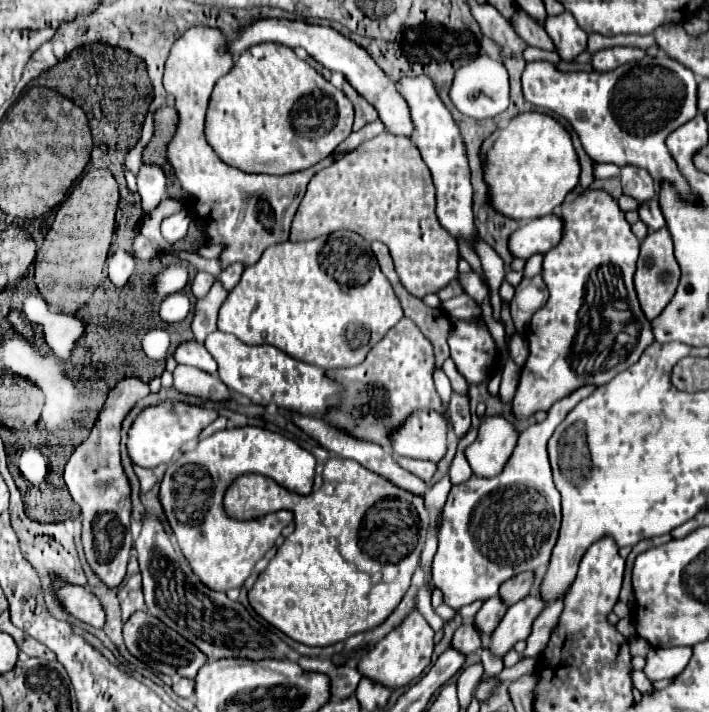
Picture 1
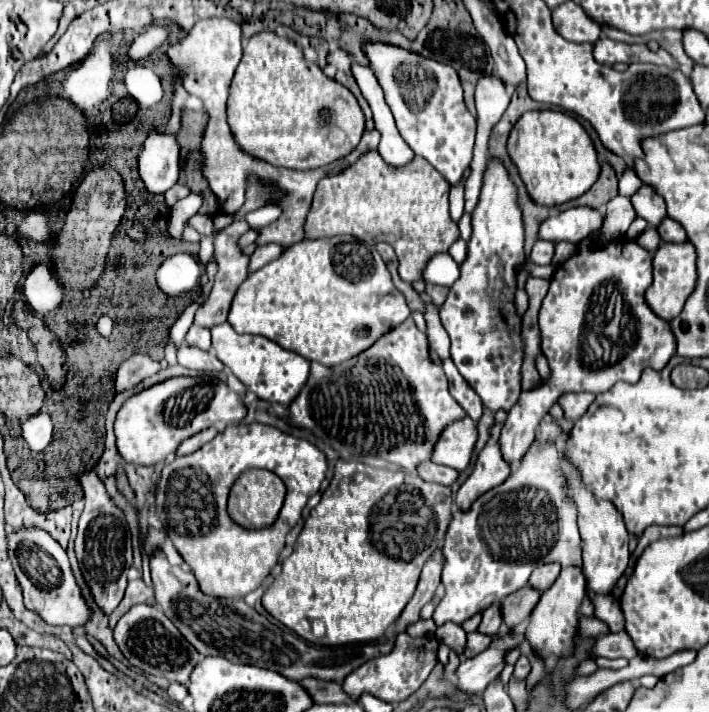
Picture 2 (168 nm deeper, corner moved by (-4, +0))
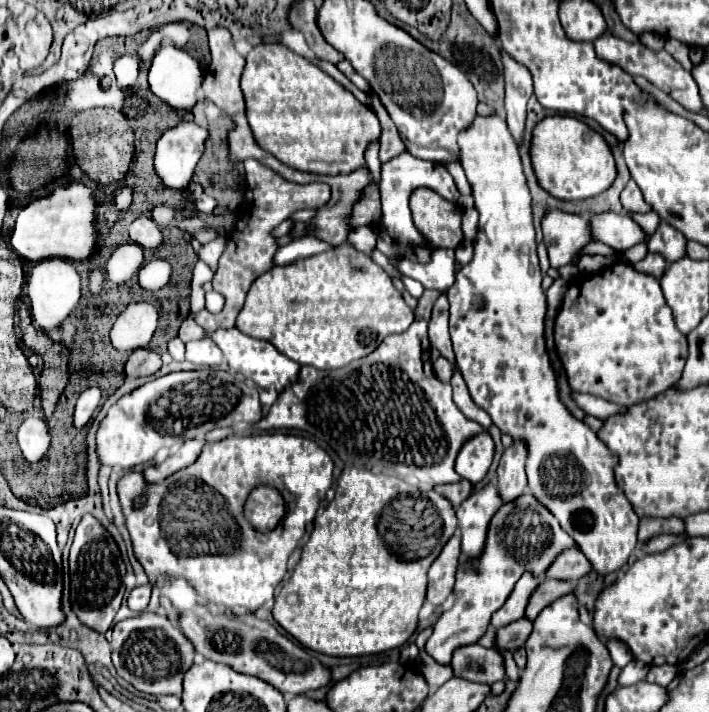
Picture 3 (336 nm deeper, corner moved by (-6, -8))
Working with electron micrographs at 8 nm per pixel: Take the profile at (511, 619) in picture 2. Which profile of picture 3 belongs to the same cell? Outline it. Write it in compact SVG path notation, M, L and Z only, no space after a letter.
M553 578L545 580L545 582L539 584L539 588L535 588L535 592L531 594L531 600L529 600L527 608L525 608L525 618L527 618L527 620L535 620L537 614L539 614L547 604L551 604L553 600L557 600L559 596L563 596L563 594L567 594L567 592L571 592L571 590L573 590L573 584L569 584L569 582L561 582L561 580L553 580Z

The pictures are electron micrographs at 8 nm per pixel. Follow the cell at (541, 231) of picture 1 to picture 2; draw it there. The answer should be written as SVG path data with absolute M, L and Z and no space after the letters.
M579 206L545 220L539 228L539 238L553 242L567 240L577 244L579 240L585 240L587 236L601 230L601 226L603 226L603 214L597 208Z

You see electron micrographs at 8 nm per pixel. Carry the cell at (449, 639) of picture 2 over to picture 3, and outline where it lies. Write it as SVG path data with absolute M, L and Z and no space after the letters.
M479 644L457 648L453 652L451 668L455 676L473 682L493 684L505 678L505 658L497 650L489 650Z

